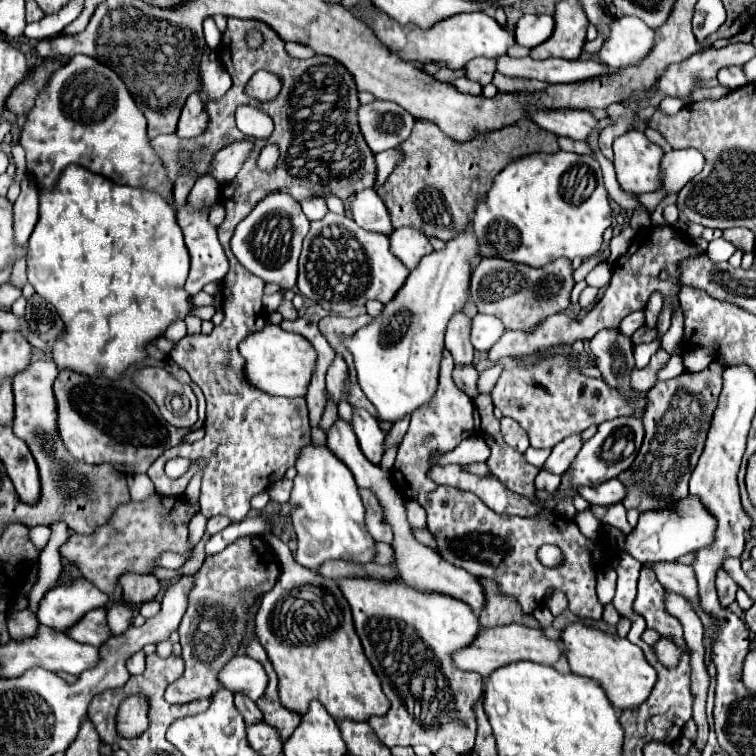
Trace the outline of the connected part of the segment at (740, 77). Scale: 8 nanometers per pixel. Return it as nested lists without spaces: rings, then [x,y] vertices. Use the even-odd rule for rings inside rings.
[[[732,66],[732,68],[722,68],[718,72],[718,82],[720,86],[728,86],[728,88],[740,88],[746,84],[746,76],[742,72],[740,66]]]

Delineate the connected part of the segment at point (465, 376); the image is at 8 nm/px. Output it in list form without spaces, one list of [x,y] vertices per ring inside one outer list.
[[[464,364],[462,368],[454,366],[454,370],[452,370],[452,380],[454,380],[454,384],[456,384],[462,392],[466,392],[470,398],[476,398],[476,396],[478,396],[478,392],[476,392],[478,372],[476,372],[476,368],[474,368],[472,364]]]

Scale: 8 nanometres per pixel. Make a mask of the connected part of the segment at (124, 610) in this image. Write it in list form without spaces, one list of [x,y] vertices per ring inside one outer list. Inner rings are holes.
[[[124,600],[114,602],[112,608],[108,610],[108,626],[112,634],[122,634],[132,624],[132,618],[134,618],[134,612],[130,604],[126,604]]]

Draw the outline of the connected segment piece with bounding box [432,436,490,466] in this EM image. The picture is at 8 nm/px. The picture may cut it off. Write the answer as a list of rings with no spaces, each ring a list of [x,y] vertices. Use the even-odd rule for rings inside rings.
[[[470,436],[460,442],[458,448],[454,448],[448,454],[434,454],[432,462],[438,466],[444,464],[472,464],[472,462],[486,462],[490,456],[490,448],[484,444],[482,438]]]

